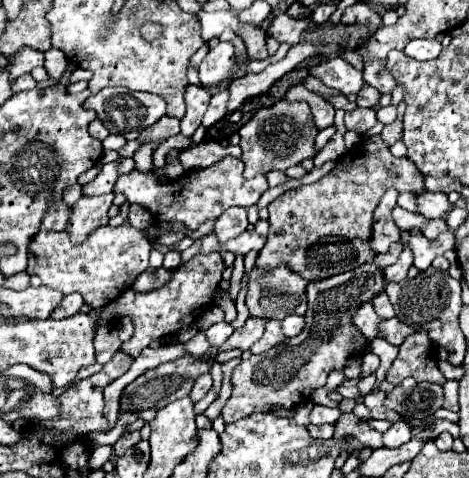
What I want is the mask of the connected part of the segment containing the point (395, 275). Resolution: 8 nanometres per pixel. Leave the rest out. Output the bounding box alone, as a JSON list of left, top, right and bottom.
[382,245,414,283]

